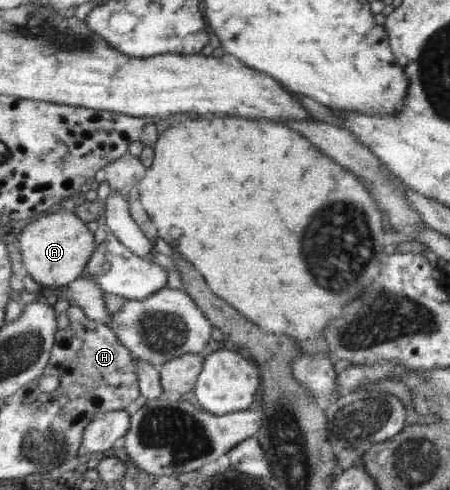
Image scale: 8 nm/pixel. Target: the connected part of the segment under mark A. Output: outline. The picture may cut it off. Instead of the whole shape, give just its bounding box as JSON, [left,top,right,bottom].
[19,210,99,290]

